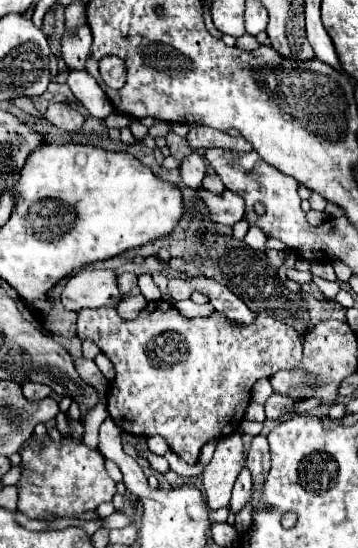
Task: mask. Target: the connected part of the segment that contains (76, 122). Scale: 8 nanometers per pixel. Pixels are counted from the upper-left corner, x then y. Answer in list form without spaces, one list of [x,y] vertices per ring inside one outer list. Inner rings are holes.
[[[52,103],[46,111],[46,119],[56,125],[58,129],[62,131],[68,131],[68,133],[76,133],[82,129],[82,123],[84,123],[84,117],[70,105],[66,103]]]

